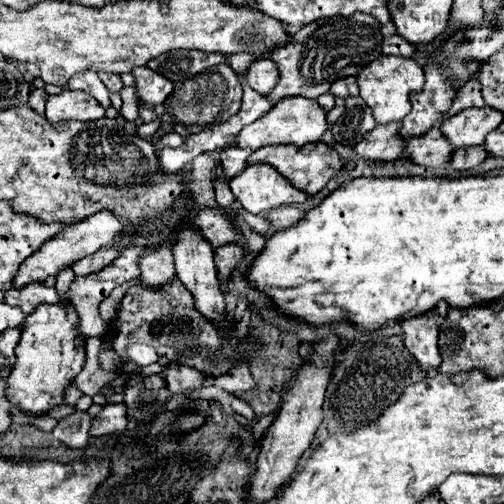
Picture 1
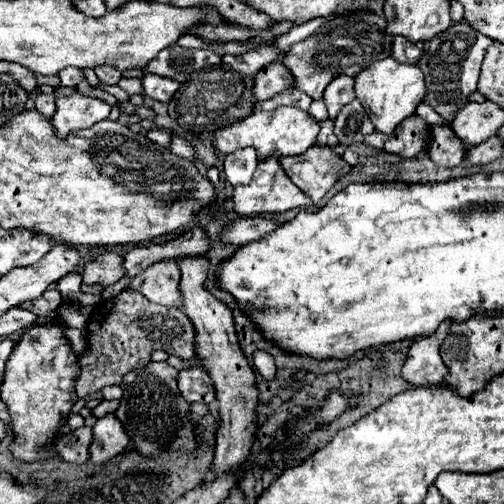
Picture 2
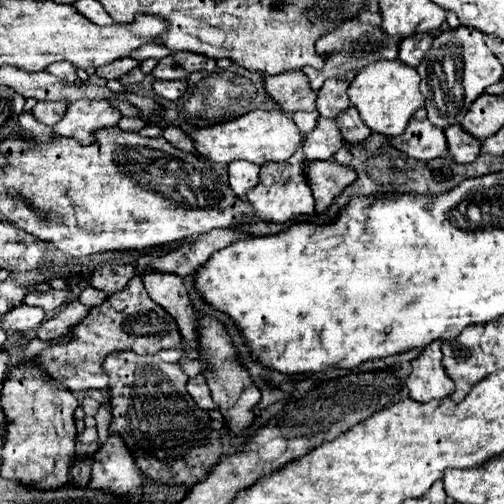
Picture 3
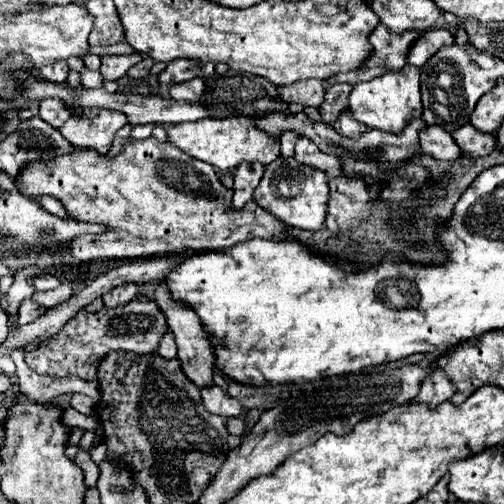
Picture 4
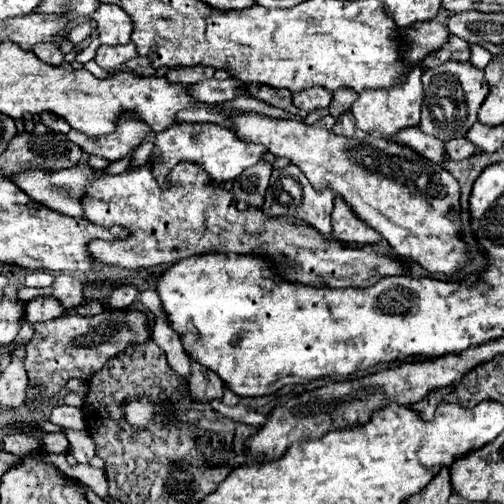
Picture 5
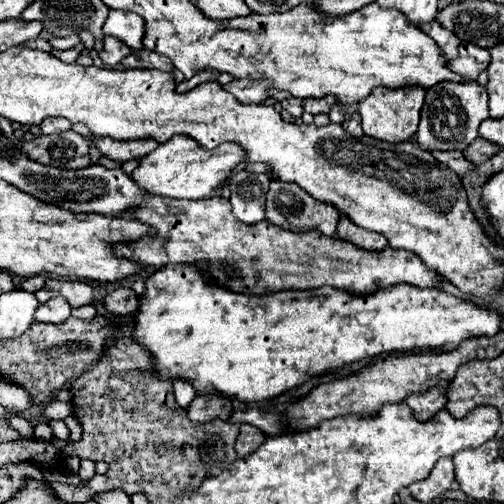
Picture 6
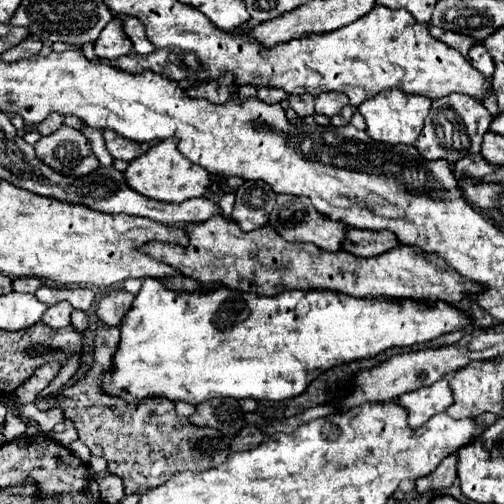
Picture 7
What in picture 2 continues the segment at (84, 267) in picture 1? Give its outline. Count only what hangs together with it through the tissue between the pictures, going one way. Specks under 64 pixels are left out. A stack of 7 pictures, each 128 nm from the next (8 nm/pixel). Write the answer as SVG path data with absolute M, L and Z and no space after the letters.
M104 252L96 256L92 262L86 264L82 272L84 284L98 284L104 288L116 284L120 278L126 276L126 270L122 264L124 264L124 258L116 252Z

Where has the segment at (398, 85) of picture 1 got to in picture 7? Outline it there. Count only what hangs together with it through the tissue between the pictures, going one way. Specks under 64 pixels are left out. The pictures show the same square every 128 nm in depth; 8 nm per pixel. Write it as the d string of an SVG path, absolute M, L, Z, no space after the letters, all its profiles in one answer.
M392 88L392 90L380 92L372 100L366 100L358 110L366 120L366 132L368 136L372 136L372 140L384 142L384 144L416 144L424 128L424 120L430 112L430 106L432 106L432 100L428 100L426 96L406 94L398 88Z

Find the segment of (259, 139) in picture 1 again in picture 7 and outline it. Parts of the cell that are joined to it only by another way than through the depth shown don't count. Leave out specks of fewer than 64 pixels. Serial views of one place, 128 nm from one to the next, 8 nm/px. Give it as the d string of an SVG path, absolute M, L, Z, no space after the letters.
M164 140L156 148L152 148L152 152L146 152L144 156L138 156L136 160L132 160L124 174L126 184L134 192L138 192L146 198L152 198L158 202L168 202L168 204L180 204L188 198L204 196L204 192L208 190L208 184L210 184L210 174L202 166L184 158L176 146L178 146L176 140Z

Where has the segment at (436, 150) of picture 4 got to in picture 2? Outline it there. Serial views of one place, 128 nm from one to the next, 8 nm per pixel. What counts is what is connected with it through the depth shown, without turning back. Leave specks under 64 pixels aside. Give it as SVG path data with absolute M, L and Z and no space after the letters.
M414 114L404 120L404 124L400 124L400 128L396 128L390 138L380 132L372 132L364 138L364 142L374 148L384 148L386 152L396 152L404 158L414 158L420 152L426 152L430 142L430 126Z

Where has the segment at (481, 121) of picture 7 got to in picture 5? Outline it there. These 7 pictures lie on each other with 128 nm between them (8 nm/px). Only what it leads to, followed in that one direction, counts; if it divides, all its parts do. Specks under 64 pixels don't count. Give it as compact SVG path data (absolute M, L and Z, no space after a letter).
M448 62L440 68L432 68L422 74L424 84L424 102L422 102L422 120L420 130L430 134L442 142L452 138L464 138L472 124L478 120L478 110L488 96L488 82L484 80L484 72L468 64Z

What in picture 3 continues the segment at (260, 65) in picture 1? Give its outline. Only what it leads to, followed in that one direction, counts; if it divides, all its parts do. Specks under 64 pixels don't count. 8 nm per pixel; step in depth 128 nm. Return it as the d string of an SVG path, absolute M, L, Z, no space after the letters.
M284 72L284 76L266 76L264 82L268 94L282 106L284 112L292 114L296 110L316 110L316 92L312 92L304 72Z

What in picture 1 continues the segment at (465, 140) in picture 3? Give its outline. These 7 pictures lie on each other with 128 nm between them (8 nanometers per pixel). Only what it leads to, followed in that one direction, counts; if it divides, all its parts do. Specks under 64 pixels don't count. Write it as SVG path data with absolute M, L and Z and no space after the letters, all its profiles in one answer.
M438 126L430 128L424 136L414 136L406 140L406 154L412 156L412 160L416 160L416 164L420 166L444 166L450 162L452 152L452 144L444 138Z

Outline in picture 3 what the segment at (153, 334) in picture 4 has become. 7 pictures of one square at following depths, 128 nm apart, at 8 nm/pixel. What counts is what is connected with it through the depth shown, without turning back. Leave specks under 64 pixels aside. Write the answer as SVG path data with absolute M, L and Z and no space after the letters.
M134 276L124 292L116 296L108 296L104 304L90 308L86 318L82 318L66 336L70 336L68 344L62 346L48 346L42 354L32 360L36 368L54 368L54 378L62 380L72 392L86 392L92 388L106 388L108 376L102 372L102 360L110 352L116 350L132 350L136 354L156 354L164 348L178 348L182 350L180 332L176 322L164 308L150 300L142 278Z

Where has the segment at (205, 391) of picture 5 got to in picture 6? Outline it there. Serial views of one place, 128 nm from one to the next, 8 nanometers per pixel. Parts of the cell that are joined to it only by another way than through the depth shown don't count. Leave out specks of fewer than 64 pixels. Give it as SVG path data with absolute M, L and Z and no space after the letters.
M212 394L212 396L196 396L186 412L192 422L210 422L210 420L228 420L234 408L230 398Z

